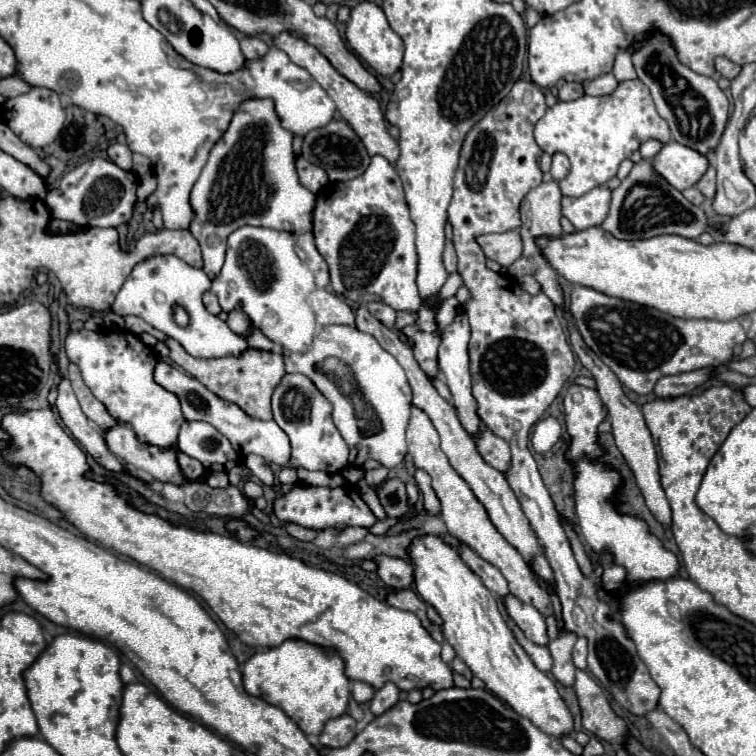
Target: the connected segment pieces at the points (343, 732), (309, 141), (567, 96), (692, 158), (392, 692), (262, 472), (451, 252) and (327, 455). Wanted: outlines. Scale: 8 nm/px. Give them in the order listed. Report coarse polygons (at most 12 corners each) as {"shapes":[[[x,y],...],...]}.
{"shapes":[[[349,714],[325,724],[319,742],[343,748],[355,738],[355,720]],[[345,120],[303,138],[303,158],[331,182],[353,180],[369,154]],[[565,82],[559,100],[575,100],[583,96],[579,82]],[[667,142],[655,170],[677,190],[691,188],[709,168],[707,156]],[[393,682],[379,688],[371,700],[371,712],[383,714],[399,702]],[[245,456],[243,464],[267,486],[273,470],[261,456]],[[445,224],[443,264],[451,274],[457,270],[451,224]],[[285,374],[273,420],[291,466],[335,474],[349,446],[331,402],[303,374]]]}

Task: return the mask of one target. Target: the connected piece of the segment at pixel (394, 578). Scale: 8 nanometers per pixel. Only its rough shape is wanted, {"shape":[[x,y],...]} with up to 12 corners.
{"shape":[[375,556],[379,578],[391,588],[413,582],[413,566],[401,558]]}

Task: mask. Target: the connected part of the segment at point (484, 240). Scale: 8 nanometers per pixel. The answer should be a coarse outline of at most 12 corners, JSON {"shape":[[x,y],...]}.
{"shape":[[517,232],[483,234],[489,260],[511,266],[523,252]]}

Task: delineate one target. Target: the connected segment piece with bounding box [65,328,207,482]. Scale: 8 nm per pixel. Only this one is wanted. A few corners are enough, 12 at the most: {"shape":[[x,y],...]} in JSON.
{"shape":[[69,330],[87,388],[139,442],[175,448],[205,478],[175,440],[185,416],[153,380],[157,354],[131,332]]}

